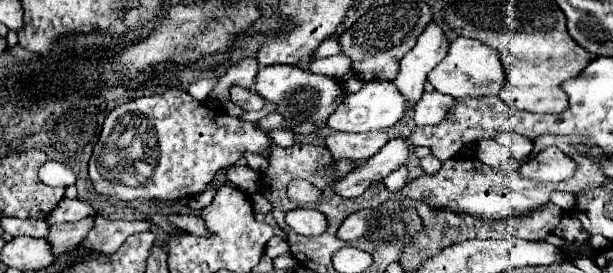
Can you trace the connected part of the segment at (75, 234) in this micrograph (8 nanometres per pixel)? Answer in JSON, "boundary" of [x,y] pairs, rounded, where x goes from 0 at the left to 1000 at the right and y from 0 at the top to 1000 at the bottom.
{"boundary":[[[145,788],[132,810],[122,817],[96,817],[80,832],[80,890],[90,912],[90,934],[96,941],[100,927],[119,912],[142,868],[142,853],[155,832],[155,795]]]}

